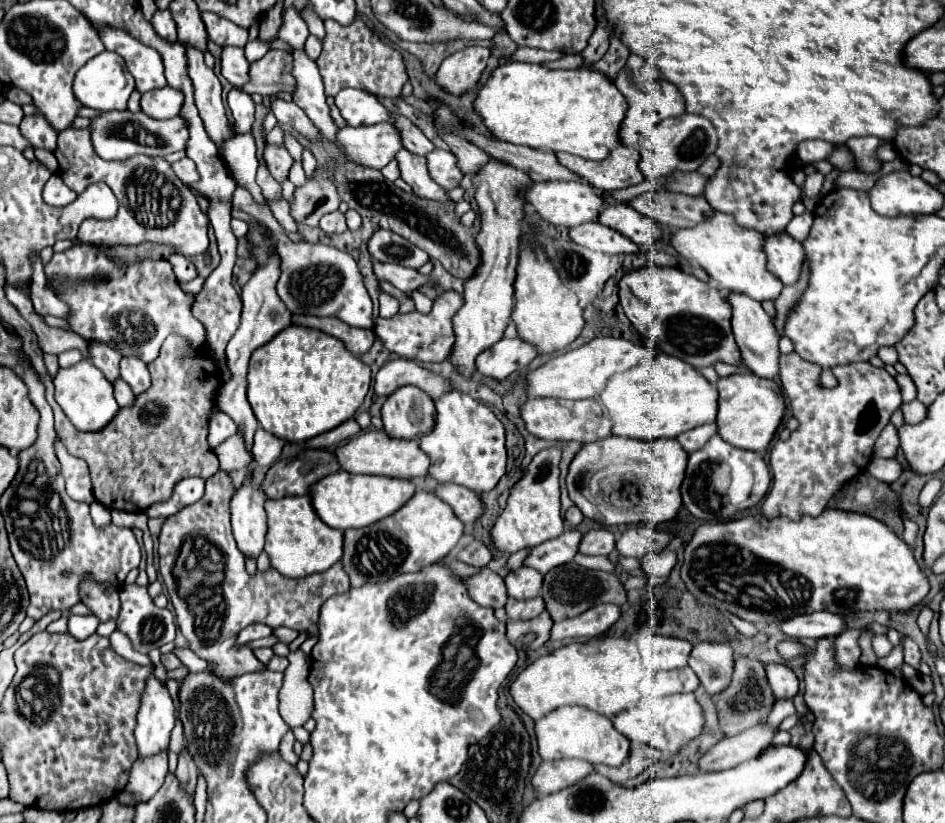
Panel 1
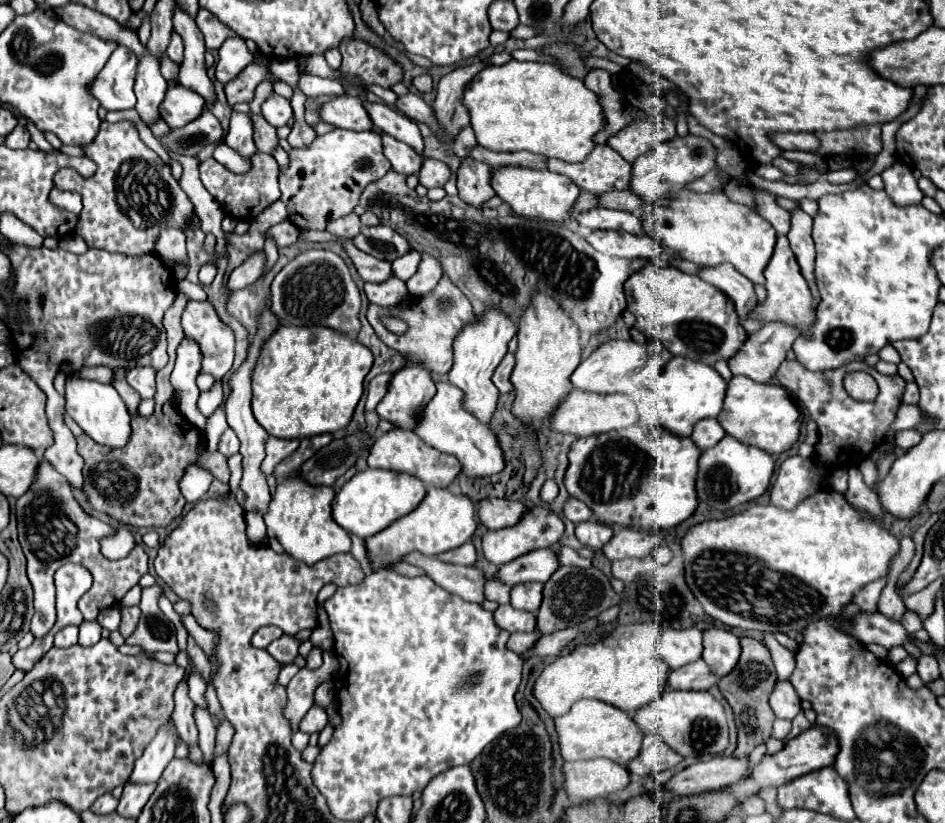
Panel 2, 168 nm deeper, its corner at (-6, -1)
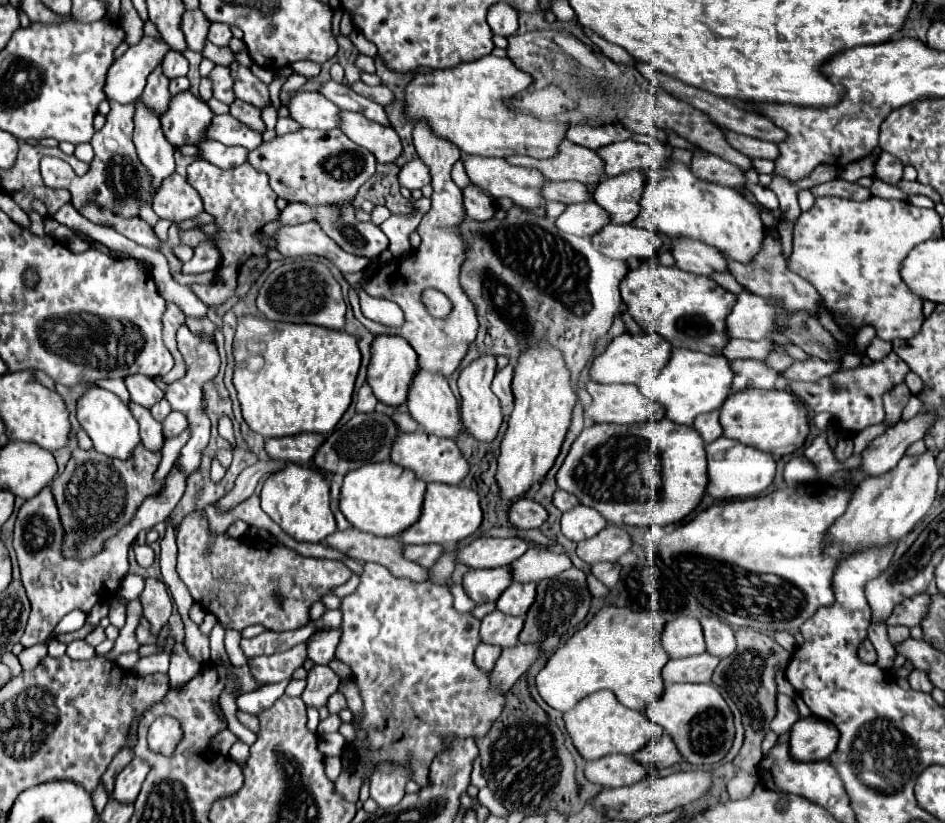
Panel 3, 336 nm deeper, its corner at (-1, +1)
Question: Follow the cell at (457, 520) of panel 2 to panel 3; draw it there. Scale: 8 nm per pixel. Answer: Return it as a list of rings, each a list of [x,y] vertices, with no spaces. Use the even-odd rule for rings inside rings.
[[[429,483],[427,495],[423,501],[421,517],[399,533],[399,539],[405,545],[429,545],[429,543],[457,543],[469,535],[473,535],[481,525],[481,507],[479,495],[473,489],[461,485],[445,485],[445,483]]]

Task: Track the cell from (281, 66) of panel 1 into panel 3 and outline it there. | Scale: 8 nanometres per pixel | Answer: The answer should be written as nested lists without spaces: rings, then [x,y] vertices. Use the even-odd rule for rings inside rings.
[[[217,65],[217,67],[211,71],[209,77],[213,79],[213,97],[219,99],[219,101],[223,101],[223,103],[227,103],[227,105],[231,105],[231,103],[235,101],[235,93],[231,91],[233,79],[231,79],[229,67]]]

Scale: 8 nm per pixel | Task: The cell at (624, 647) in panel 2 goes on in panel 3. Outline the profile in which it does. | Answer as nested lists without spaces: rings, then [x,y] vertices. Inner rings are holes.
[[[625,607],[601,609],[581,631],[561,645],[537,675],[537,691],[541,699],[557,709],[569,711],[583,697],[595,691],[613,691],[629,709],[643,711],[663,693],[661,669],[669,655],[661,647],[661,631],[665,619],[655,611],[631,611]]]

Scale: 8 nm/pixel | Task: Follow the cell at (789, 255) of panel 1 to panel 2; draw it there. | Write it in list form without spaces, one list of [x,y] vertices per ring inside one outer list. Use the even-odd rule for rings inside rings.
[[[780,235],[774,247],[774,255],[770,259],[770,263],[764,269],[764,277],[766,277],[766,299],[760,301],[752,311],[750,317],[760,321],[762,325],[770,323],[770,321],[780,321],[788,327],[798,329],[800,337],[810,339],[812,337],[812,327],[816,323],[816,309],[814,309],[814,301],[812,301],[812,293],[808,289],[806,279],[800,273],[800,267],[796,265],[796,257],[790,249],[790,243],[786,239],[786,235]]]

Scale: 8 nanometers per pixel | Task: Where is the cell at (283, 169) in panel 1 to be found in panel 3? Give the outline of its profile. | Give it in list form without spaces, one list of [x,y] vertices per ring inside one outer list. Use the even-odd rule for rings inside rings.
[[[235,99],[235,103],[231,105],[231,115],[235,119],[239,119],[241,123],[247,123],[247,127],[251,127],[253,131],[265,131],[265,123],[261,119],[261,111],[249,103],[243,103],[241,99]]]

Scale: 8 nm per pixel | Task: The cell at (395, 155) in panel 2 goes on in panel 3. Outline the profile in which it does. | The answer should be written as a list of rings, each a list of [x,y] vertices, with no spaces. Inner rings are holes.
[[[341,111],[341,131],[357,145],[369,149],[379,163],[393,163],[403,153],[401,139],[391,127],[373,123],[361,113]]]

